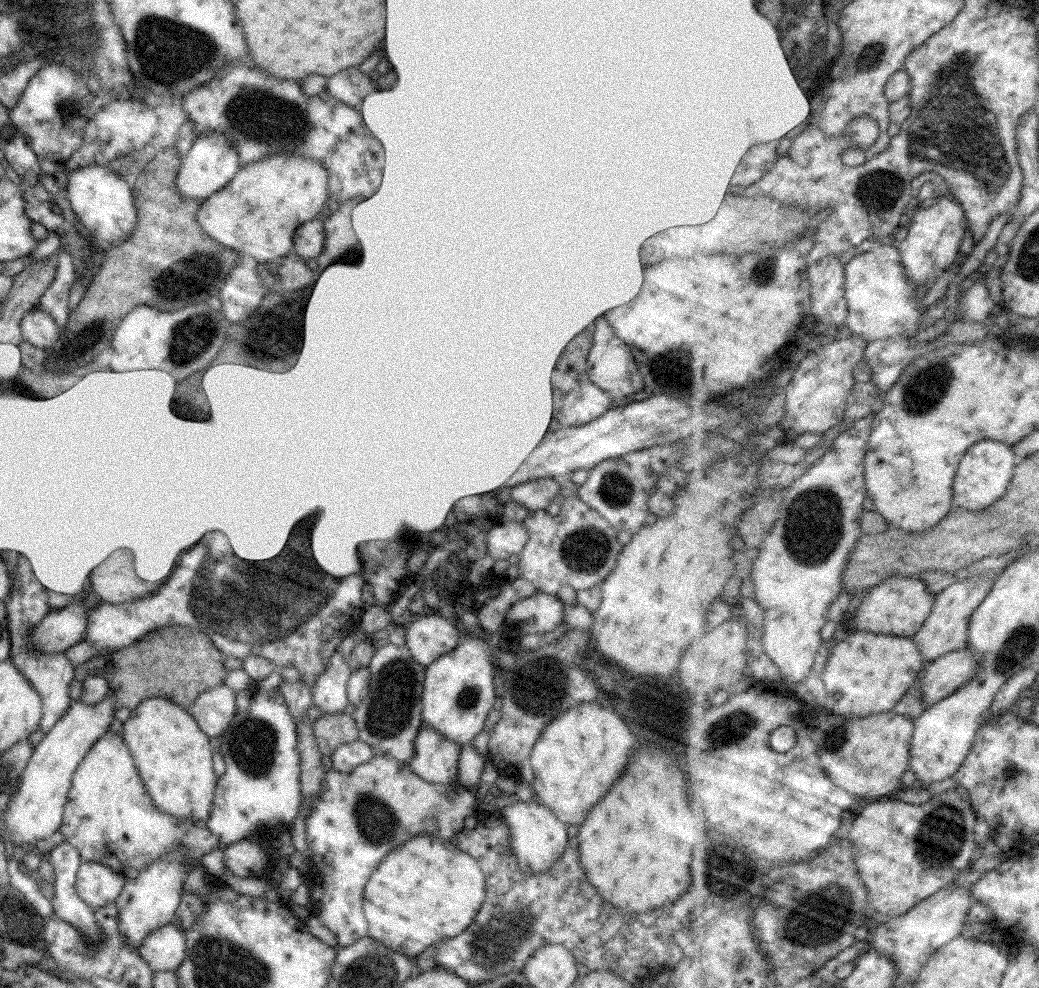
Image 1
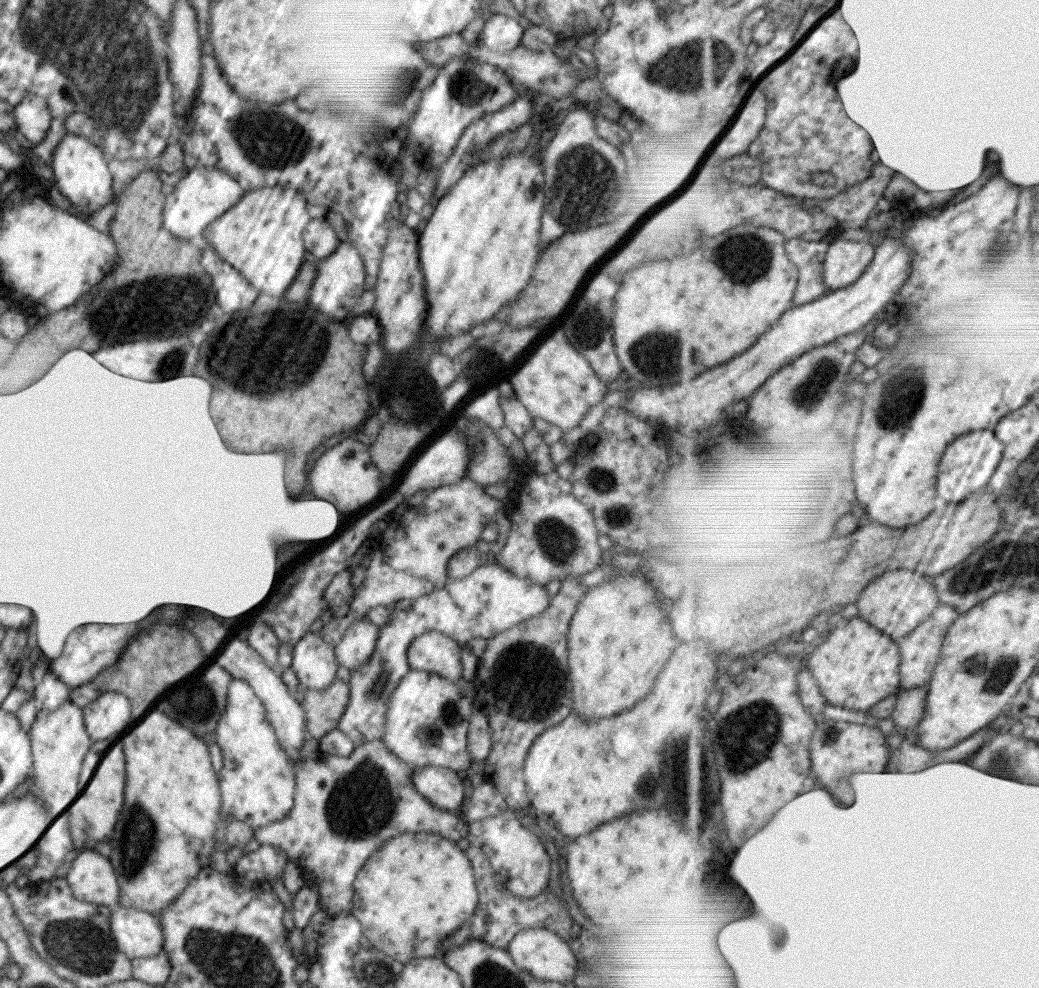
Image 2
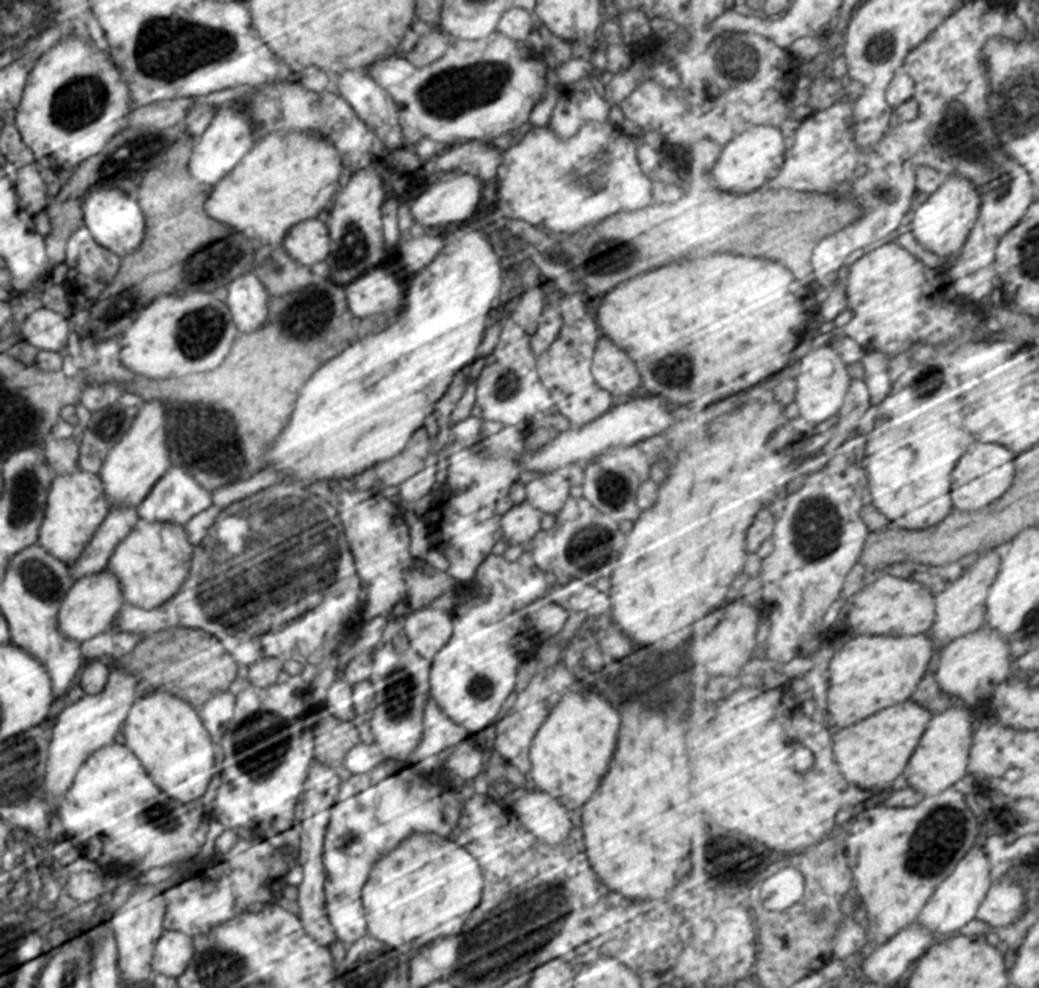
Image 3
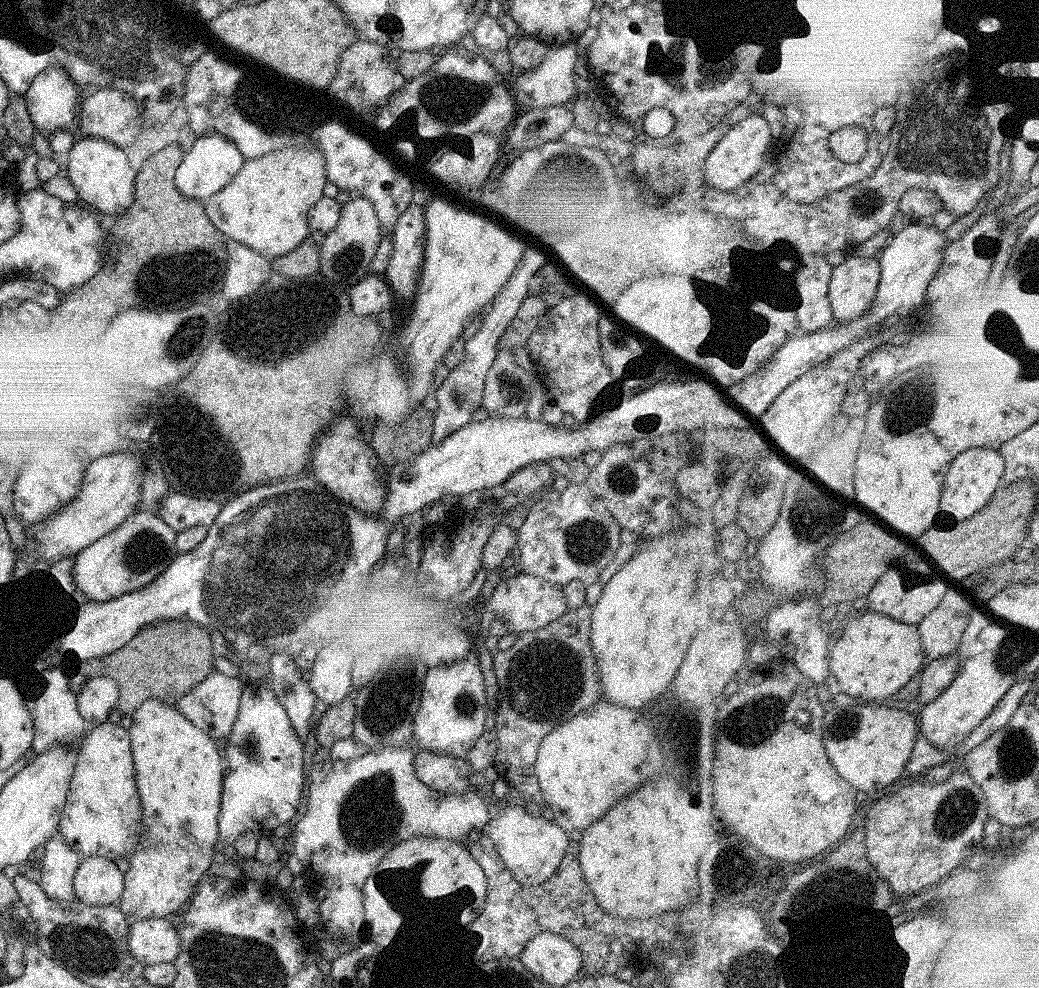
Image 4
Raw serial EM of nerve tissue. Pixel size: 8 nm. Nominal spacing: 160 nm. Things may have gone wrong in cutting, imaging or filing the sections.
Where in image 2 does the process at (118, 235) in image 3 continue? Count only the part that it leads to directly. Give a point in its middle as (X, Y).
(80, 171)

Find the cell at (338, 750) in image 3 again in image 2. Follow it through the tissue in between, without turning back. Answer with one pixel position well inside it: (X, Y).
(321, 709)

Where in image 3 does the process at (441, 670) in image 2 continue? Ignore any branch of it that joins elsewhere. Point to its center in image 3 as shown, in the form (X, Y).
(427, 630)

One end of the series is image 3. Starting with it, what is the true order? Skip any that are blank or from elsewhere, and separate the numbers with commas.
3, 1, 4, 2

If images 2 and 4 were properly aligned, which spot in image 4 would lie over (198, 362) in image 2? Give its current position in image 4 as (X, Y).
(199, 344)

